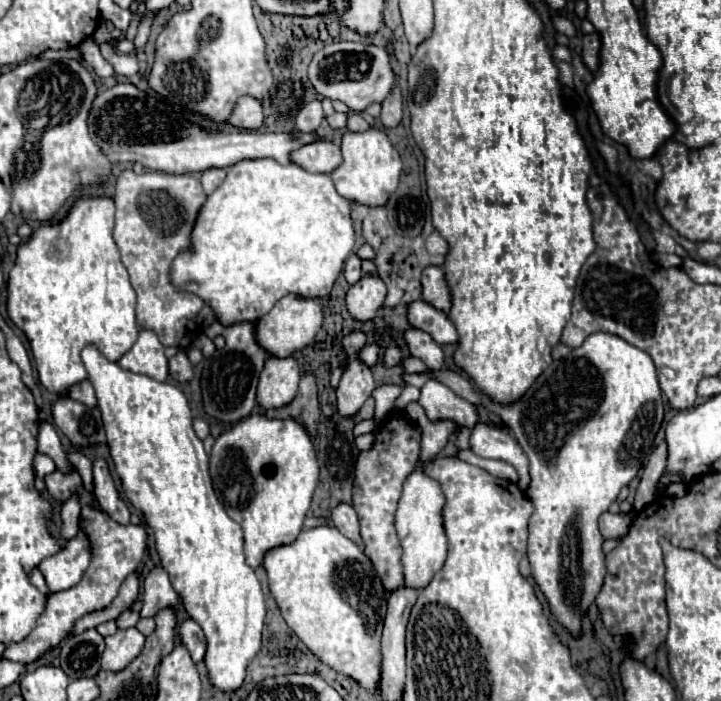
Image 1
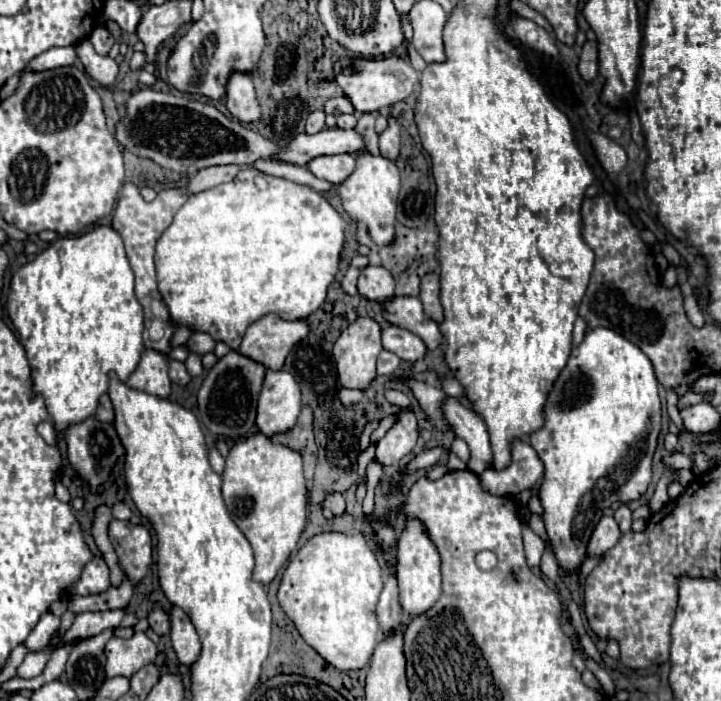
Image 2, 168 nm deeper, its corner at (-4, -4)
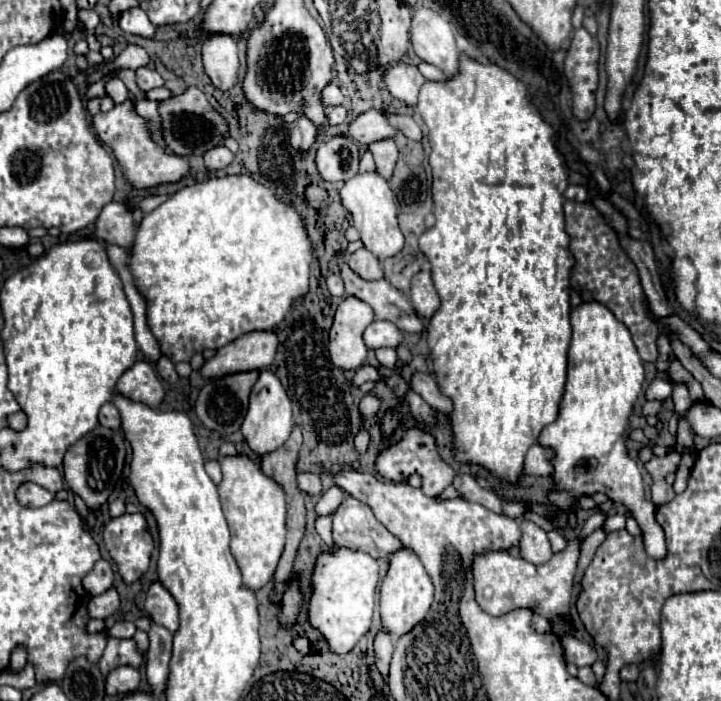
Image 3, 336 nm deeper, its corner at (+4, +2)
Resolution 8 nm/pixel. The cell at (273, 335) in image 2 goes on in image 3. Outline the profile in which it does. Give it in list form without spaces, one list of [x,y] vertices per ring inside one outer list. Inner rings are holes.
[[[250,332],[216,350],[200,368],[202,378],[228,376],[230,372],[248,372],[268,368],[274,360],[278,338],[274,332]]]

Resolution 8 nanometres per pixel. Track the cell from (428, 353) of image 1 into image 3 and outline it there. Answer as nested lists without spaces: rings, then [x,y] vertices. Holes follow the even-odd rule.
[[[374,320],[366,330],[364,330],[364,344],[372,350],[376,348],[396,348],[402,342],[400,330],[392,322],[384,320]]]

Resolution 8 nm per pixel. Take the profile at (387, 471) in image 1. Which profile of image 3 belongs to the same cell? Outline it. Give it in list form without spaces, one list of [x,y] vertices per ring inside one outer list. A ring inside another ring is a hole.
[[[380,630],[374,638],[374,654],[376,654],[376,668],[380,670],[382,678],[388,680],[388,668],[390,668],[390,658],[394,652],[394,638]]]

